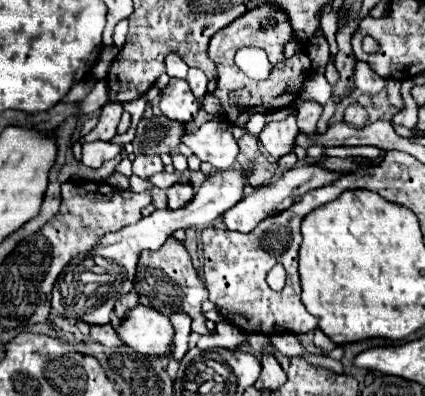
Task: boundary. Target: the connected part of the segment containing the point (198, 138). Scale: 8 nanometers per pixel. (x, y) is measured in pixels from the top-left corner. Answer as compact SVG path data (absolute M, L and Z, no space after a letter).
M211 118L197 132L187 132L183 144L187 144L201 162L209 162L217 170L229 170L239 156L239 144L233 138L233 126L227 120Z

